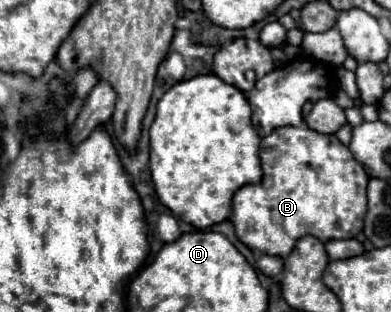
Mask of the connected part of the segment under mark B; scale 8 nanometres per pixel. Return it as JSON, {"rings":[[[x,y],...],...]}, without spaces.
{"rings":[[[279,127],[261,139],[261,165],[263,179],[255,185],[243,185],[233,195],[231,223],[241,243],[249,249],[257,249],[267,255],[285,259],[297,239],[313,235],[321,241],[357,237],[363,229],[363,217],[367,213],[367,173],[361,163],[355,161],[351,151],[335,137],[323,135],[309,127]]]}

